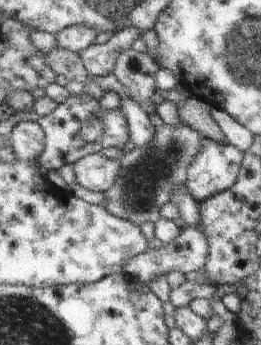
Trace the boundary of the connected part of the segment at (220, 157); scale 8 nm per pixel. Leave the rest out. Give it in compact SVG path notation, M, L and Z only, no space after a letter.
M211 138L206 139L188 173L187 186L195 201L201 205L207 198L231 189L238 182L243 160L244 152L239 151L239 149L220 144Z

